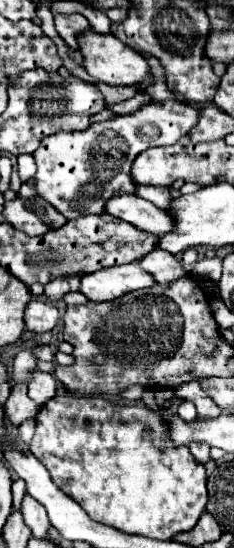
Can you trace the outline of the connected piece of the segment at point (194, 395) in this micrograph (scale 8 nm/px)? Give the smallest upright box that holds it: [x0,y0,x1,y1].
[174,382,216,408]

